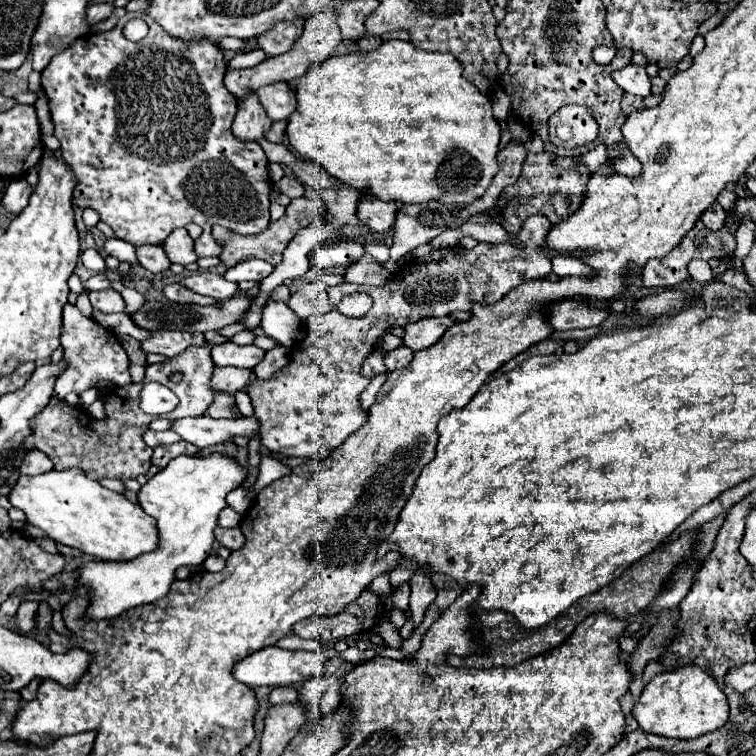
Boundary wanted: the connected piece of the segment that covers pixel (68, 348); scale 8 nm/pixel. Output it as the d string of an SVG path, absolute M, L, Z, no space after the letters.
M75 304L63 306L63 332L61 332L61 346L63 346L63 372L57 376L55 382L55 398L63 400L69 392L81 394L89 388L95 388L99 382L113 382L115 386L131 384L129 376L129 356L119 344L117 336L97 324L93 318L87 318L79 312Z

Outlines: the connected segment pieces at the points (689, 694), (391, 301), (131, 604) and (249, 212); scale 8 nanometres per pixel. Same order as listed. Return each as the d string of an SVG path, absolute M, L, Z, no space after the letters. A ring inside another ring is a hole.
M685 664L663 674L657 674L645 688L641 698L635 702L633 716L641 730L667 738L691 740L707 732L723 728L729 720L729 702L715 678L695 664Z
M531 216L531 218L525 220L521 232L517 234L517 238L519 238L521 244L525 246L525 250L517 250L517 248L511 246L511 244L487 244L487 242L479 242L473 250L465 250L465 252L435 250L435 252L431 252L431 254L427 254L427 256L423 256L423 258L417 258L417 260L409 262L403 270L399 270L399 272L397 272L385 286L381 286L381 288L377 288L377 286L355 286L355 284L339 284L339 286L329 288L331 300L339 300L341 296L351 294L351 292L367 292L367 294L371 294L371 298L373 298L373 306L371 306L371 310L369 310L365 316L361 316L361 318L349 318L349 316L345 316L345 314L341 314L341 312L337 312L337 310L331 310L331 312L327 312L327 314L323 314L323 316L311 316L305 323L307 336L303 344L301 344L301 348L297 348L297 350L293 352L291 362L289 362L281 372L277 372L273 378L269 378L269 380L253 380L253 382L251 382L251 386L249 386L247 392L249 392L249 396L251 396L251 402L253 402L253 408L255 408L255 416L257 416L259 424L261 424L261 426L259 426L261 446L267 448L269 452L283 454L283 456L287 456L287 458L317 458L317 460L325 460L335 448L339 448L339 446L345 442L345 438L347 438L349 434L357 432L357 430L367 422L367 418L369 418L369 412L361 408L361 392L369 386L371 380L365 378L365 376L361 374L361 366L363 366L363 360L371 354L373 344L377 344L377 342L379 342L385 334L389 334L391 328L395 328L395 326L407 326L409 322L415 322L415 320L425 318L425 316L449 316L449 314L455 312L455 310L471 310L473 304L491 306L491 304L497 304L511 288L515 288L515 286L519 286L519 284L523 284L523 282L527 282L527 280L543 278L547 272L551 272L551 258L545 256L545 254L541 254L541 252L537 250L537 246L539 246L539 244L545 244L545 238L547 238L547 234L549 234L549 228L551 228L551 222L549 222L545 216Z
M211 454L205 458L179 456L173 458L163 470L159 470L137 492L139 506L157 520L159 544L153 552L141 554L135 560L93 560L77 568L77 588L83 586L89 596L85 620L111 620L121 612L151 604L165 598L175 572L181 566L199 566L211 552L213 530L217 526L219 512L227 506L225 496L245 480L245 468L223 454Z
M127 12L119 24L109 32L93 32L77 40L77 44L71 44L61 54L55 54L49 66L41 74L41 84L45 90L45 96L49 98L49 110L51 120L55 124L55 136L61 142L61 156L71 166L71 172L77 180L73 188L73 200L81 208L95 208L105 224L113 228L117 238L131 242L133 246L139 244L163 244L163 240L173 232L173 228L185 226L189 222L195 222L203 228L203 234L195 240L195 252L197 256L219 256L219 244L215 244L211 236L211 226L221 224L225 228L243 228L243 236L263 232L269 224L269 190L271 190L271 178L267 174L267 156L259 144L243 144L231 136L231 122L237 112L237 100L227 92L223 86L223 76L227 72L225 58L221 54L221 48L215 48L215 44L183 44L181 40L171 40L151 20L145 12ZM141 18L149 26L149 34L139 42L129 42L123 36L123 26L133 20Z

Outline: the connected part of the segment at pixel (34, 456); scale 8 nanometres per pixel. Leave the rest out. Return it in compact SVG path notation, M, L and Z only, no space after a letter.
M31 450L23 464L21 464L21 474L29 474L29 476L37 476L37 474L43 474L43 472L49 472L53 470L53 462L49 460L47 454L43 454L41 450Z

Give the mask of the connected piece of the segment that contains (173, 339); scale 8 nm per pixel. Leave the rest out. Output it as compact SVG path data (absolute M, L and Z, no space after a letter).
M159 330L159 332L151 332L151 340L141 342L141 348L145 352L155 352L172 358L177 356L179 352L183 352L183 348L191 346L191 344L203 344L205 336L199 332L173 332L173 330Z

